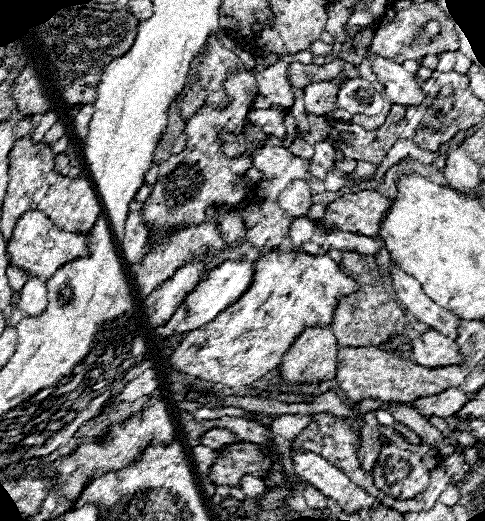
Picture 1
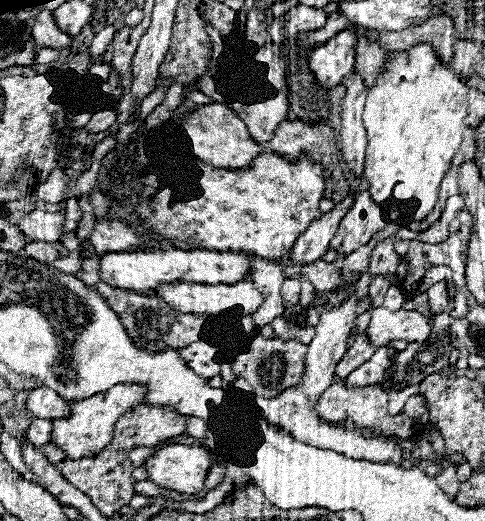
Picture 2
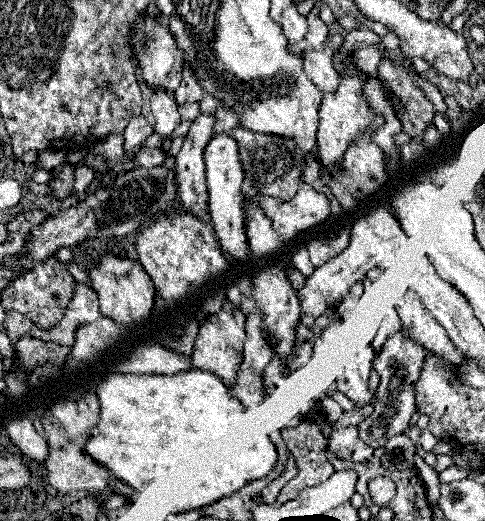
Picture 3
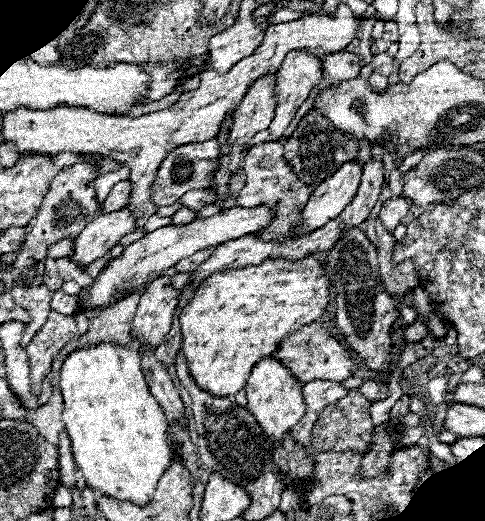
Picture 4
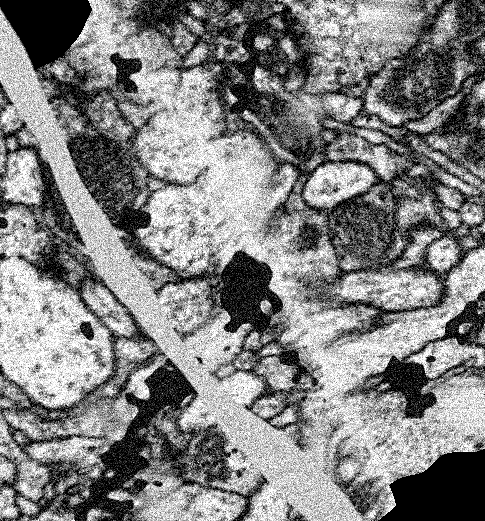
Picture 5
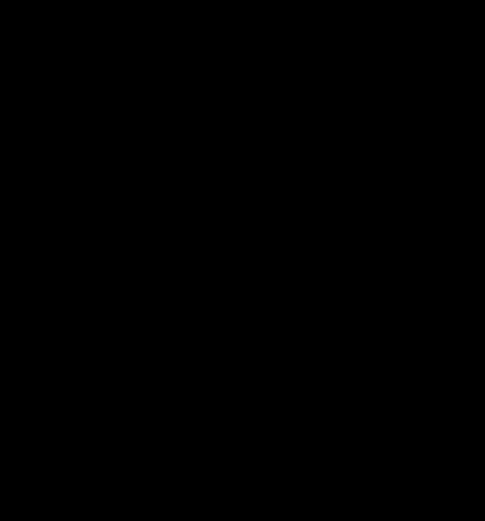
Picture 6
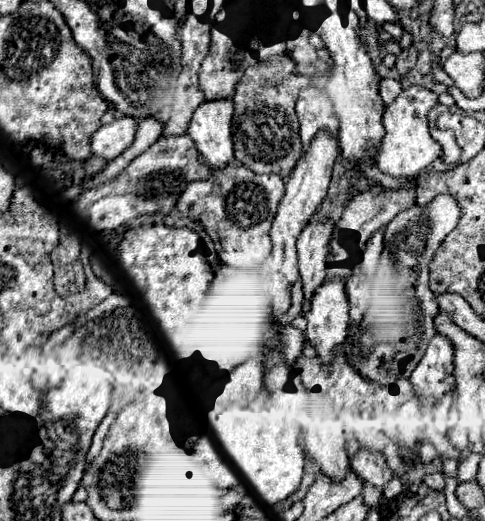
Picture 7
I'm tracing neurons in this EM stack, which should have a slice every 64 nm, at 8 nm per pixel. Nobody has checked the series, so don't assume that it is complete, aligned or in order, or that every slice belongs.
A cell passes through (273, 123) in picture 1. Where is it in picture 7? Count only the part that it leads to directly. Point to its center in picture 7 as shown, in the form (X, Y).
(359, 293)

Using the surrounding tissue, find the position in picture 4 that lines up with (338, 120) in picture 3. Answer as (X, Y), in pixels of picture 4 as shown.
(308, 75)

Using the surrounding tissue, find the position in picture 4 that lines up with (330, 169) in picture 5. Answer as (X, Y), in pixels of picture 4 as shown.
(344, 201)

